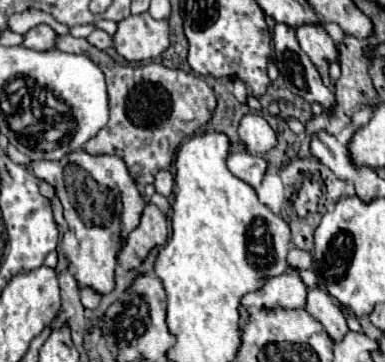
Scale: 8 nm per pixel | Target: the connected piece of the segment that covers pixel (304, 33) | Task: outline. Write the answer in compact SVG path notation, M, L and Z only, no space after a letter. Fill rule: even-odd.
M323 25L297 27L297 41L299 41L299 47L307 53L307 57L317 67L323 83L331 85L329 65L337 59L337 51L335 51L333 39L325 31L325 27Z

